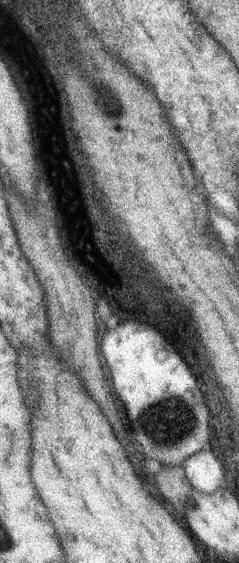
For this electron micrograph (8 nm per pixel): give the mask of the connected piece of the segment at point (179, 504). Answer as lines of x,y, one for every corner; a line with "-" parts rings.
164,466
155,478
156,487
175,509
186,514
187,501
194,491
182,466

